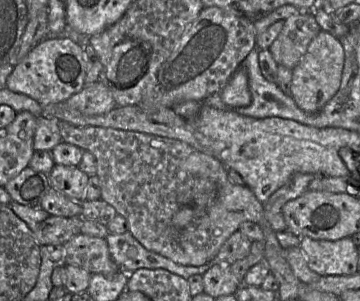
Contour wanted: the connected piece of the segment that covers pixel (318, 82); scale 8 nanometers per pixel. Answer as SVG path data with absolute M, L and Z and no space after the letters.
M321 30L310 42L307 52L292 69L291 96L307 113L319 112L338 91L344 67L344 48L340 40Z

